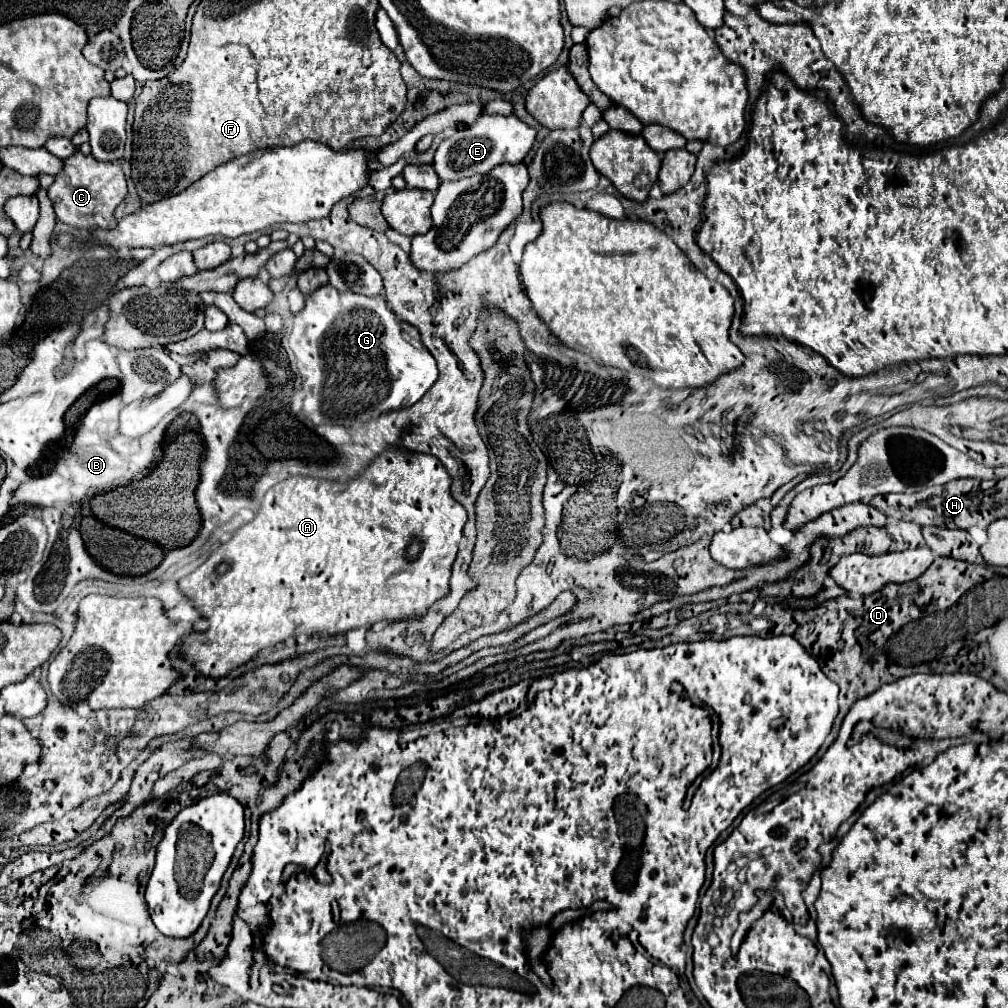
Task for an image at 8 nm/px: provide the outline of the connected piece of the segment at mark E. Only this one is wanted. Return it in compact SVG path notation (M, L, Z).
M514 114L480 116L472 126L458 130L454 136L440 142L440 146L434 152L434 170L440 176L440 180L446 182L462 180L474 174L488 174L494 166L502 162L510 162L510 164L522 162L524 156L530 152L534 138L536 138L536 130L526 126Z

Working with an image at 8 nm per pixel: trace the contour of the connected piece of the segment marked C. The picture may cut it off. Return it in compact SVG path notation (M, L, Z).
M76 152L68 160L64 160L62 172L54 178L54 184L48 188L48 198L60 222L74 226L78 230L92 230L114 226L114 210L124 200L126 192L126 176L118 164L100 162L90 154L86 156L82 152Z

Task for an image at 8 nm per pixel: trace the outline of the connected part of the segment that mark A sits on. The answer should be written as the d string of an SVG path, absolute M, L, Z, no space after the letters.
M386 448L380 456L376 456L368 464L368 468L362 474L358 474L356 478L352 478L348 482L318 480L318 478L308 478L308 476L292 476L292 478L278 482L276 486L272 486L266 492L256 518L250 524L242 526L230 540L220 544L200 568L196 568L192 574L188 574L180 580L182 592L194 600L194 606L208 622L208 628L204 630L208 642L202 642L196 636L192 636L190 642L182 648L184 658L194 662L194 666L204 676L220 678L220 676L226 676L236 666L248 662L262 648L274 648L278 642L284 642L290 636L292 638L296 638L300 634L312 636L312 634L320 634L322 630L326 630L328 634L338 634L338 632L348 632L352 628L360 628L366 624L376 624L384 618L402 620L402 618L412 618L412 616L424 614L436 600L440 600L448 594L450 568L456 560L458 542L460 542L462 530L468 522L466 510L452 498L450 486L452 486L452 480L436 456L422 454L422 452L408 452L404 448Z

